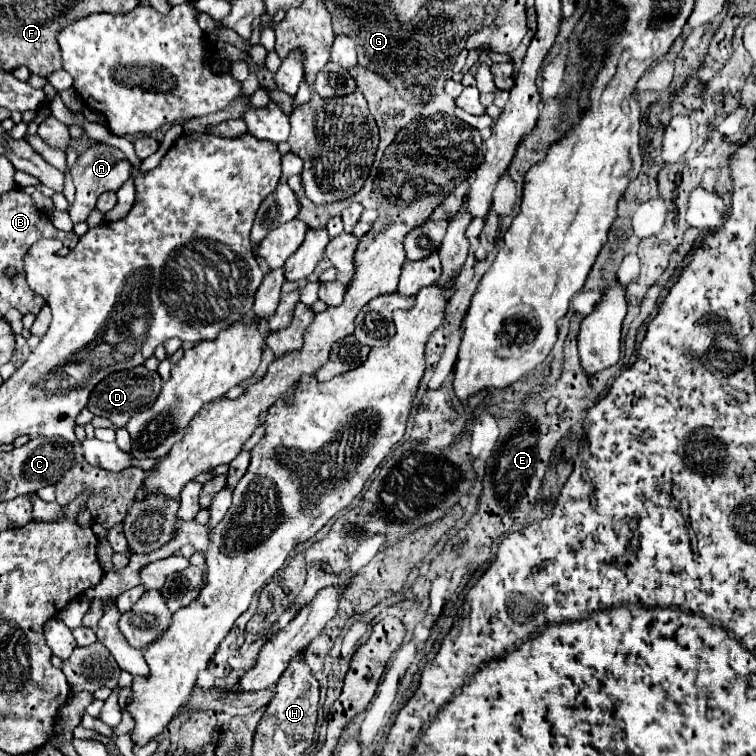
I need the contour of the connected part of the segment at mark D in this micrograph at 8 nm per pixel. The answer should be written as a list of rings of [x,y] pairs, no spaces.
[[[144,366],[132,368],[132,370],[124,370],[124,372],[116,372],[116,374],[112,374],[112,376],[106,376],[106,378],[94,388],[94,392],[92,392],[90,400],[88,400],[88,410],[90,410],[92,414],[96,414],[96,416],[106,416],[106,418],[112,420],[116,426],[122,428],[122,426],[128,424],[128,420],[130,420],[134,414],[138,414],[138,412],[150,408],[150,406],[156,402],[156,398],[158,398],[158,394],[160,394],[160,388],[162,388],[162,378],[160,378],[160,374],[158,374],[158,372],[150,372],[150,370],[146,370]]]

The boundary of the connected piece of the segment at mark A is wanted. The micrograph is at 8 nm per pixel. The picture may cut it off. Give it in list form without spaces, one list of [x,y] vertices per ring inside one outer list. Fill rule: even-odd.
[[[92,144],[76,160],[76,166],[72,168],[72,180],[74,180],[74,186],[76,186],[76,198],[74,198],[76,202],[68,210],[72,222],[86,222],[86,218],[90,216],[90,212],[96,206],[98,196],[102,192],[108,192],[108,190],[116,192],[130,178],[130,174],[132,174],[132,164],[118,148],[112,148],[108,144]]]

